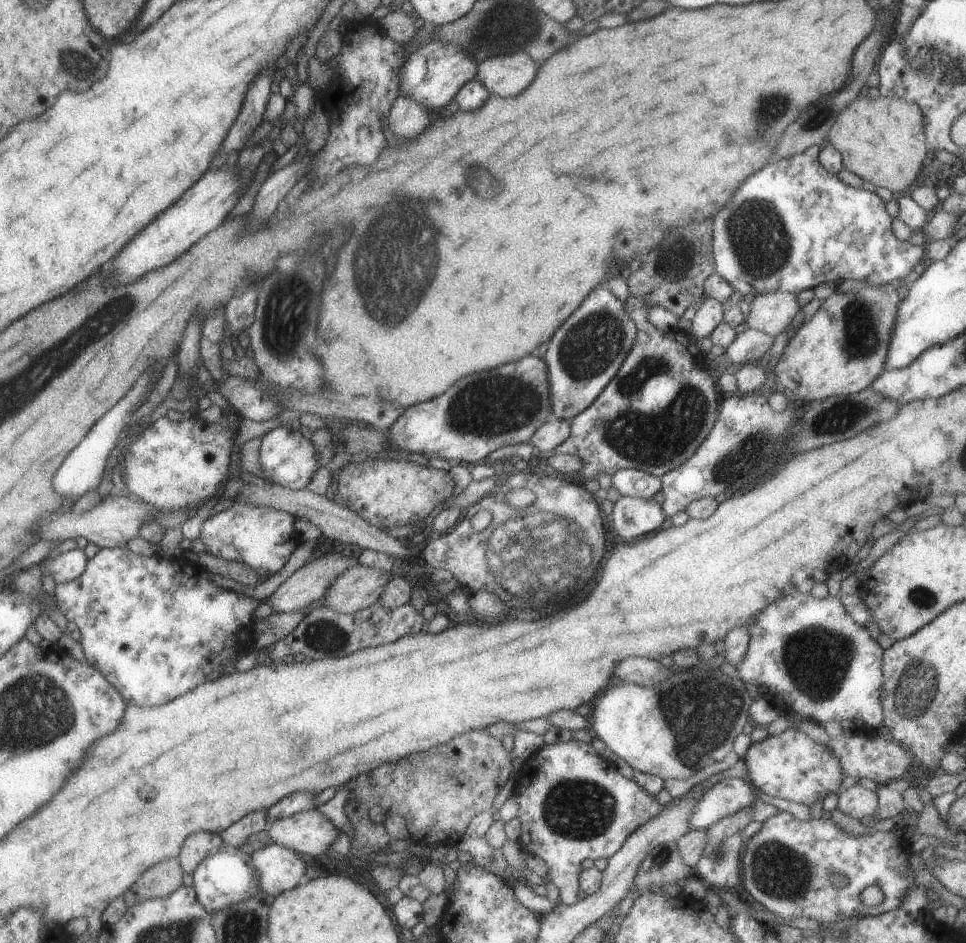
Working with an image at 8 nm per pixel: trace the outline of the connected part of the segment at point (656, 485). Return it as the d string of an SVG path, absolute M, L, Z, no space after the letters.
M632 468L615 470L610 484L620 495L641 498L651 497L661 488L660 478Z

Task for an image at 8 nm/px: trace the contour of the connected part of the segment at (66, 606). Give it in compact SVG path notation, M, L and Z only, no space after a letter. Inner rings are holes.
M127 546L115 547L112 549L99 549L90 559L87 559L85 570L76 579L66 583L59 583L54 586L56 608L58 608L67 621L73 622L76 626L76 639L84 652L85 662L96 668L124 700L127 705L138 707L159 706L180 697L186 692L195 690L196 686L207 681L214 681L217 677L233 672L233 664L236 661L237 653L247 654L253 650L253 614L254 610L261 604L255 598L237 593L233 590L215 585L209 579L209 572L201 565L193 562L186 562L184 556L167 558L161 554L150 557L137 556Z

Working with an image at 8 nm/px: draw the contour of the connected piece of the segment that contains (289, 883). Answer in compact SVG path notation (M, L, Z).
M273 843L269 846L254 850L249 856L258 872L262 891L272 897L276 897L281 892L297 886L298 879L305 874L305 863L303 860L297 856L294 850L285 848L283 845Z

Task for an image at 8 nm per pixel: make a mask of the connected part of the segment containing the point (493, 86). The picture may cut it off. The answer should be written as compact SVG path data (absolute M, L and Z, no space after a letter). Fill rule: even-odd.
M524 52L510 55L499 55L483 59L476 67L476 78L497 96L515 96L533 80L537 66Z

